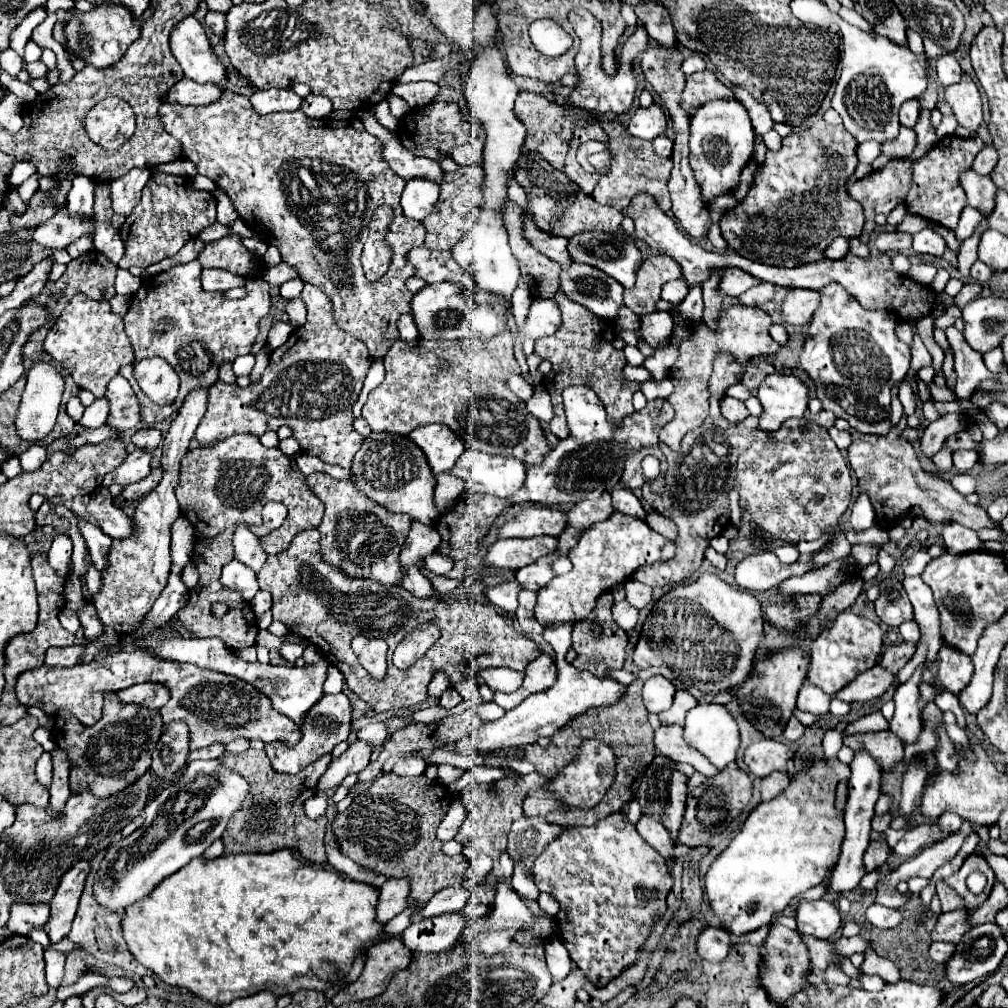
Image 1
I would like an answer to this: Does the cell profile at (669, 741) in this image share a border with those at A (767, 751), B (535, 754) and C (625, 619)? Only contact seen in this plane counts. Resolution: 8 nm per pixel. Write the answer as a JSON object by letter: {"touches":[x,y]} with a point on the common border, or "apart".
{"A":"apart","B":{"touches":[654,742]},"C":"apart"}

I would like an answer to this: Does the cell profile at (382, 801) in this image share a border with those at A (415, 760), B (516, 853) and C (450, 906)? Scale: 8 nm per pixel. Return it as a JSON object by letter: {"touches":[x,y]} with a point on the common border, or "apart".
{"A":{"touches":[406,775]},"B":"apart","C":{"touches":[435,893]}}

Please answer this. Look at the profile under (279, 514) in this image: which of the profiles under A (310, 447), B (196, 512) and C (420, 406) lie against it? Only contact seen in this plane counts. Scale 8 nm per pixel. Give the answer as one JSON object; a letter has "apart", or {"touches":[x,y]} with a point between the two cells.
{"A":"apart","B":{"touches":[264,506]},"C":"apart"}

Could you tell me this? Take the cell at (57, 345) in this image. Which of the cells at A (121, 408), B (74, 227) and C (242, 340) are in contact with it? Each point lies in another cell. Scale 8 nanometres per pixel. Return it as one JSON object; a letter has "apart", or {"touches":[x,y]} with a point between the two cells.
{"A":{"touches":[107,385]},"B":"apart","C":{"touches":[128,339]}}

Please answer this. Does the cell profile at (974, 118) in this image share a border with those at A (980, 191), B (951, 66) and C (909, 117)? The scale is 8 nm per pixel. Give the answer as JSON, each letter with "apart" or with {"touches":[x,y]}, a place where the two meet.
{"A":"apart","B":{"touches":[954,83]},"C":"apart"}

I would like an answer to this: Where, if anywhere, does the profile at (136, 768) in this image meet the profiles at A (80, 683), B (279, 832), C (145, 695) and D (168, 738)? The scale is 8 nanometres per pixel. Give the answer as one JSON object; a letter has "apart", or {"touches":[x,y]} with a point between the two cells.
{"A":{"touches":[79,720]},"B":"apart","C":{"touches":[135,703]},"D":{"touches":[155,745]}}

